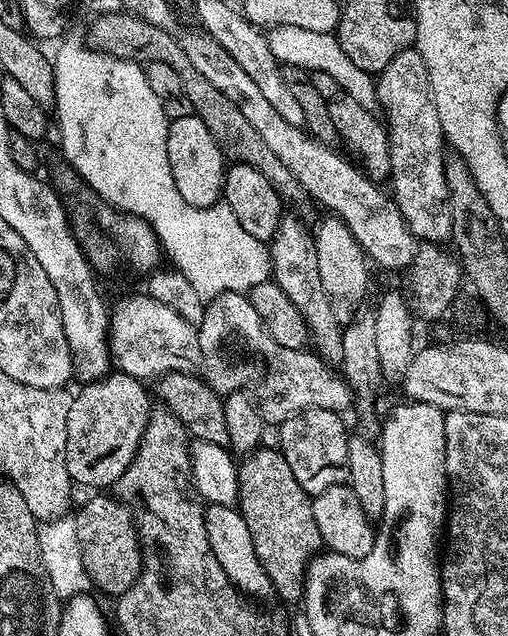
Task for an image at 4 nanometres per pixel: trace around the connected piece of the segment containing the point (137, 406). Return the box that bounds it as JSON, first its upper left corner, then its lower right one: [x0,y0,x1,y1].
[65,371,153,491]

